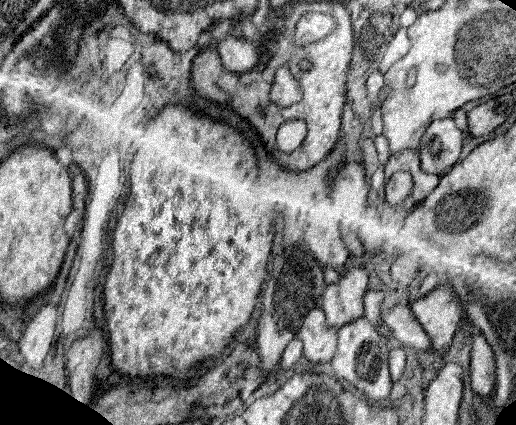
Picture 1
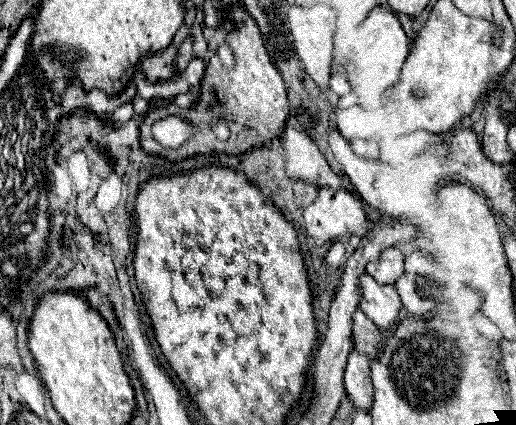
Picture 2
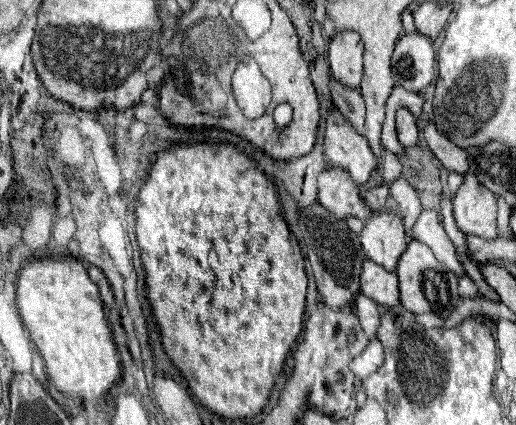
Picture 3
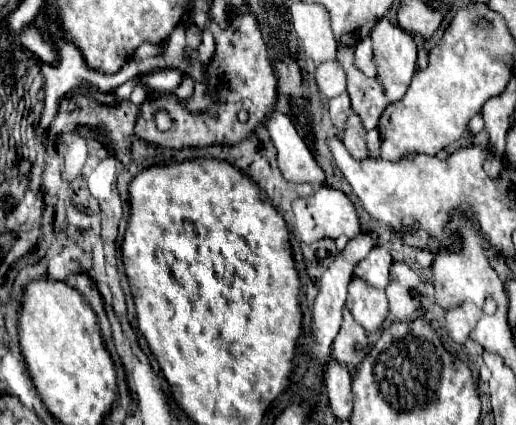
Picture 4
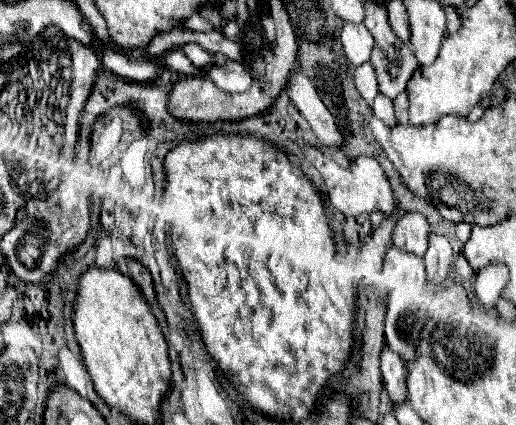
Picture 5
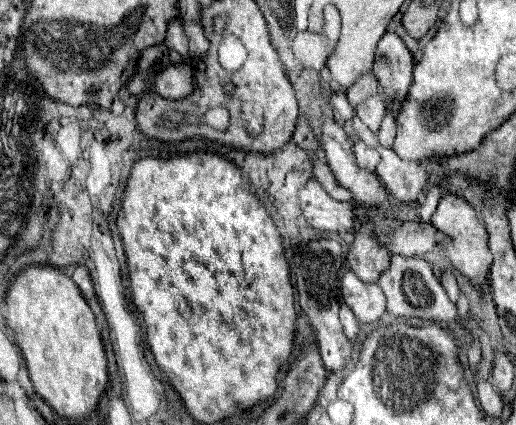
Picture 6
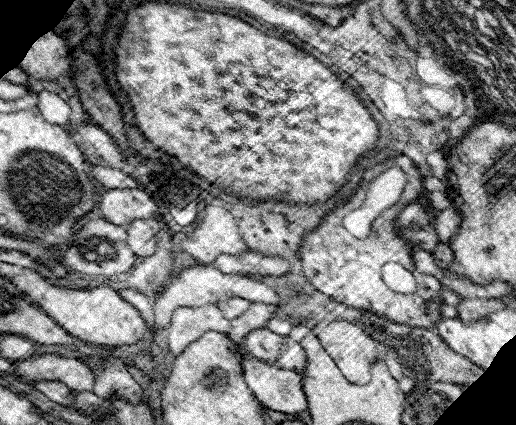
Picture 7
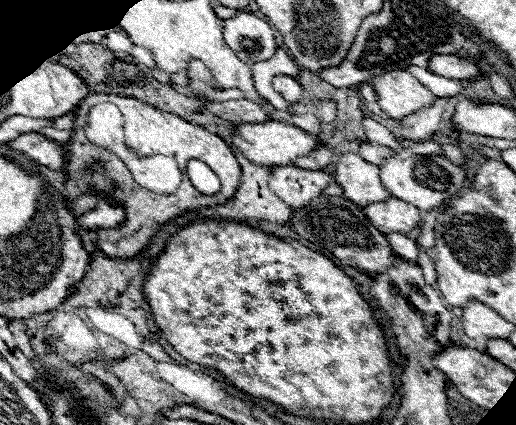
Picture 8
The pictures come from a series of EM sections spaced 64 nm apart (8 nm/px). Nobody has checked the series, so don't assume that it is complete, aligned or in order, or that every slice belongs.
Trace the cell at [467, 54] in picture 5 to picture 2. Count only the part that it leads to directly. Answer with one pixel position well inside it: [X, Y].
[451, 67]

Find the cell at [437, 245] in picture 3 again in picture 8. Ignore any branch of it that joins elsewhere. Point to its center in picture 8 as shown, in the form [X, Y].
[377, 134]

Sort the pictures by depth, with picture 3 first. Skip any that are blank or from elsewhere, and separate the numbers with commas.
3, 8, 1, 6, 7, 2, 4, 5

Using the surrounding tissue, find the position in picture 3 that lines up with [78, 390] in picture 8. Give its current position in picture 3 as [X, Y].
[38, 183]

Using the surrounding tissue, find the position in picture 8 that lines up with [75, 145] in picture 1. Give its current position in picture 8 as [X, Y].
[150, 407]

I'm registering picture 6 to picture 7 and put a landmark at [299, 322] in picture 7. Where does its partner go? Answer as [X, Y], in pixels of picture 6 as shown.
[329, 93]

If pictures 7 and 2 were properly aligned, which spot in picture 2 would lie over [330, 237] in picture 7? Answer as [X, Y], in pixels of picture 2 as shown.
[250, 135]

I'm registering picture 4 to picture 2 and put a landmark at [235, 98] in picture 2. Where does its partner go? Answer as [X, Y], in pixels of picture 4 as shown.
[234, 90]

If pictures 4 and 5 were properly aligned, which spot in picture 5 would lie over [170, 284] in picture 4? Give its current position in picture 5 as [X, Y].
[219, 264]

